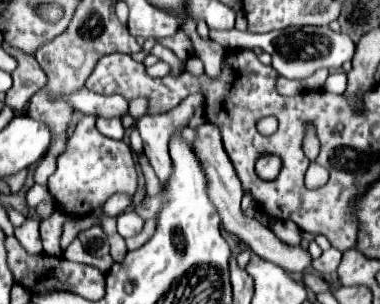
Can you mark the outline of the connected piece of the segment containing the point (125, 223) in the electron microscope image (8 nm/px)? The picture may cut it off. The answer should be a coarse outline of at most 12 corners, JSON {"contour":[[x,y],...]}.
{"contour":[[131,210],[117,216],[123,238],[139,234],[143,220]]}

